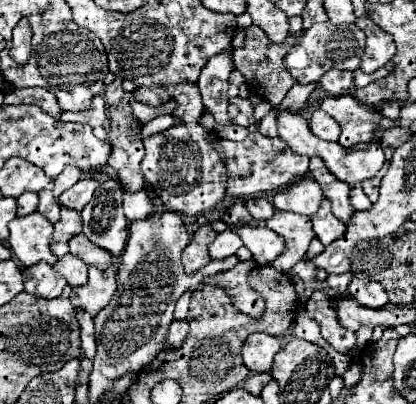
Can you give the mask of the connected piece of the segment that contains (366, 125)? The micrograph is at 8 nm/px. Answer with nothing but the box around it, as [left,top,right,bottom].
[321,97,399,147]

